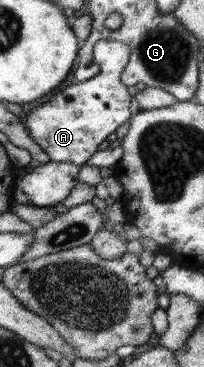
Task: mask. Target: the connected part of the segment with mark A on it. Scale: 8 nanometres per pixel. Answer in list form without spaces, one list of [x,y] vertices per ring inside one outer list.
[[[98,40],[93,49],[93,57],[99,67],[98,74],[86,81],[64,87],[50,101],[42,103],[40,107],[34,107],[30,113],[22,116],[27,135],[54,163],[82,165],[94,155],[96,147],[106,140],[112,131],[130,119],[128,103],[131,96],[119,77],[128,63],[130,49],[116,40]]]

